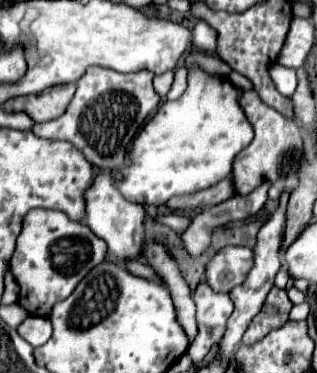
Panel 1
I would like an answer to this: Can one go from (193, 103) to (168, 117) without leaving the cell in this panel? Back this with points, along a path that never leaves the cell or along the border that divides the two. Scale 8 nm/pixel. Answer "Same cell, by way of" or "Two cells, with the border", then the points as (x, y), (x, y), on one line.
Same cell, by way of (180, 116)

